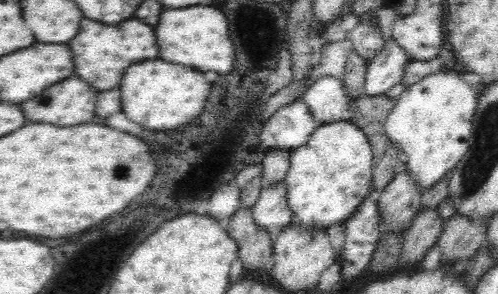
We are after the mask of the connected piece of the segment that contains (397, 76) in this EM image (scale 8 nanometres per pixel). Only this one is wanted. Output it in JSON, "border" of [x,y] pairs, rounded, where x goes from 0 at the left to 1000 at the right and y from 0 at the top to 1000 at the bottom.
{"border":[[[795,133],[773,136],[769,170],[739,221],[735,238],[735,323],[773,316],[787,293],[803,286],[811,265],[811,238],[829,201]]]}

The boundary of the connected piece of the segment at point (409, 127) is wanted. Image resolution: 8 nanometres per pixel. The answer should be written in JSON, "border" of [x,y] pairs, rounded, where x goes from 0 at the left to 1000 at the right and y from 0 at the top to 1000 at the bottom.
{"border":[[[902,228],[876,231],[867,252],[853,259],[843,279],[833,279],[817,296],[797,333],[787,381],[779,391],[771,446],[799,507],[819,527],[815,568],[839,616],[851,650],[865,636],[880,609],[904,585],[938,520],[946,469],[948,408],[958,371],[960,313],[932,279],[928,252]]]}

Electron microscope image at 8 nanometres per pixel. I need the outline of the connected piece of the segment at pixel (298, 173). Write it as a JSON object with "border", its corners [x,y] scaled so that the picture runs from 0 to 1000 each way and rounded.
{"border":[[[703,408],[653,415],[635,432],[610,490],[582,514],[582,571],[570,622],[590,755],[614,779],[655,779],[661,762],[699,748],[731,670],[753,650],[747,548],[739,466]]]}

